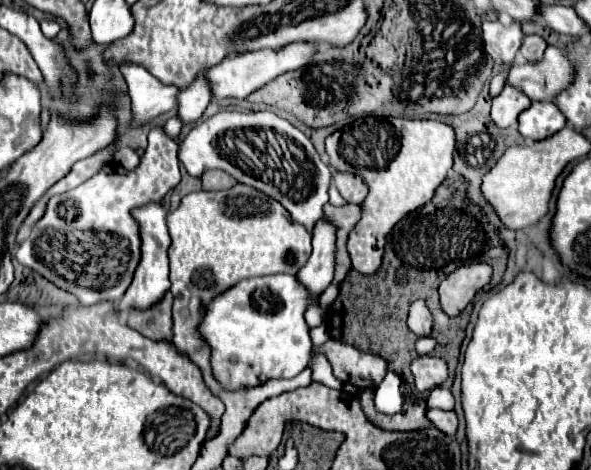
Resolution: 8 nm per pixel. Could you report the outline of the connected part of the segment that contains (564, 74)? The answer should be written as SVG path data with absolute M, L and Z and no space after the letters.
M547 45L541 61L513 65L507 75L507 83L523 89L531 101L553 101L573 81L575 65L555 45Z

